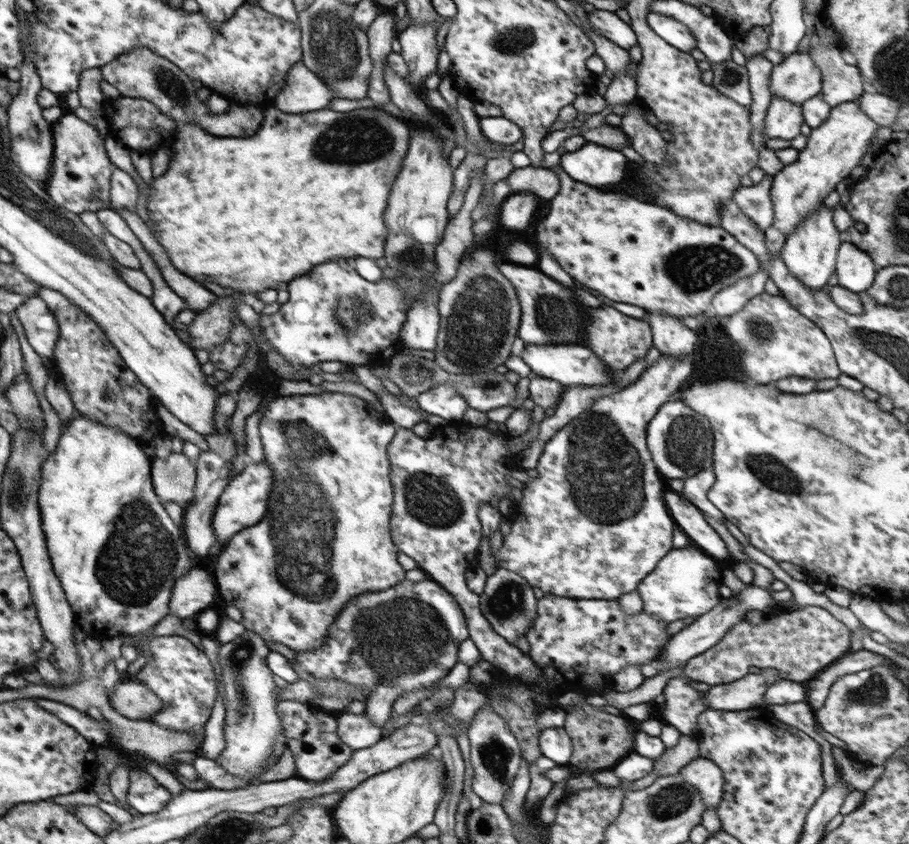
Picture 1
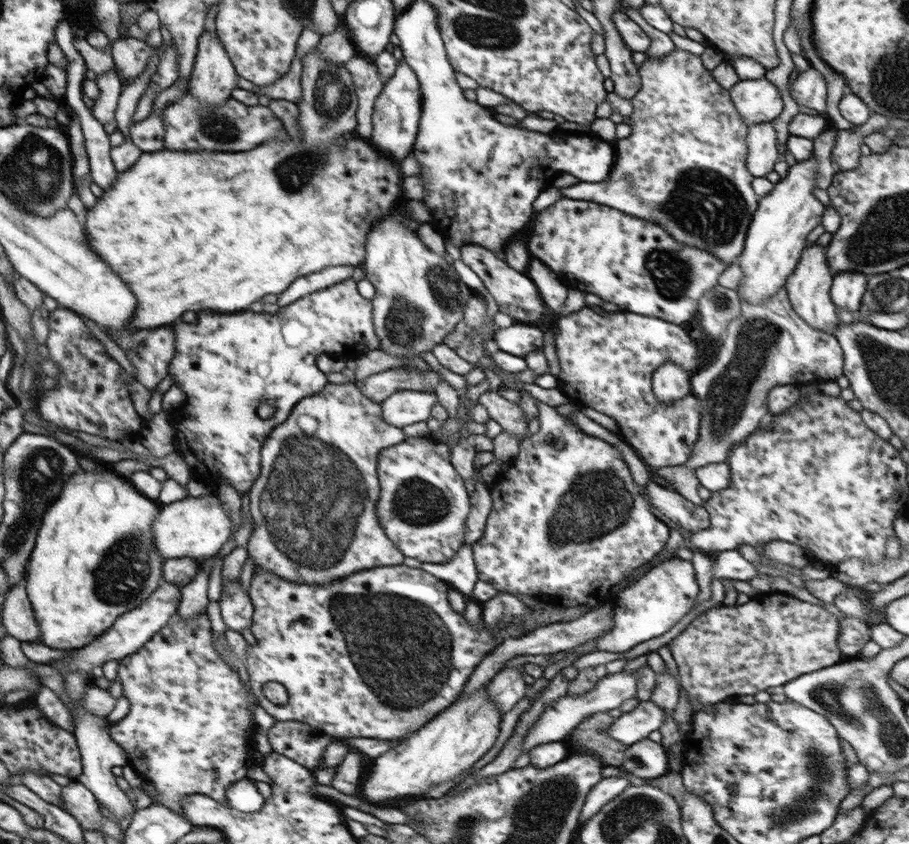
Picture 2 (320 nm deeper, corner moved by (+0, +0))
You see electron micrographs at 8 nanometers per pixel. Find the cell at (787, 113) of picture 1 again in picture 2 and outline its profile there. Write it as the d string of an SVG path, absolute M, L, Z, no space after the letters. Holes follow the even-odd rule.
M771 122L750 125L745 141L748 146L746 167L750 174L756 178L764 178L774 171L774 165L782 156L778 153L777 133Z

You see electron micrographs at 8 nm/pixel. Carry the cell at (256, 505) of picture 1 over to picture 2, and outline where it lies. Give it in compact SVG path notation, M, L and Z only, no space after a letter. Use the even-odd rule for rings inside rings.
M209 492L202 497L187 496L185 499L163 505L161 514L154 522L157 552L162 558L182 558L188 556L199 561L213 558L225 545L233 531L229 514L221 506L217 494Z

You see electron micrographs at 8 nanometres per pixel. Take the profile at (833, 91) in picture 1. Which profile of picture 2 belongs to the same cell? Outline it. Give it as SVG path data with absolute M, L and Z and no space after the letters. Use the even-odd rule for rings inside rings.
M810 66L806 71L792 77L790 95L802 111L826 115L827 84L818 70Z

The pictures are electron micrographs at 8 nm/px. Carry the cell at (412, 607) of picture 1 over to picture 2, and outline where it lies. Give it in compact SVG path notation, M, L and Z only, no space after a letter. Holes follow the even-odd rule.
M403 563L396 566L360 569L360 571L350 574L346 578L334 580L334 582L322 584L322 586L306 586L306 584L286 582L286 580L270 574L270 571L258 571L258 574L252 578L249 591L249 598L253 605L251 630L254 637L256 637L256 646L247 646L245 667L249 674L249 686L257 696L260 707L276 721L294 720L307 722L310 726L316 727L322 732L332 735L334 738L374 738L383 741L399 740L399 738L405 738L405 736L416 732L419 728L425 726L428 721L434 719L439 713L442 713L456 702L474 669L494 649L494 636L498 637L498 641L502 643L510 636L524 636L524 634L528 634L530 631L537 630L542 626L562 623L564 619L566 621L578 619L580 615L590 611L586 606L560 607L552 604L539 604L530 607L530 611L532 611L530 616L520 616L519 619L510 622L510 624L502 624L500 622L500 624L496 625L496 634L490 636L490 633L485 629L484 621L477 629L474 629L462 614L454 612L449 600L450 589L450 585L432 576L429 572L420 568L408 568ZM266 683L280 683L282 686L285 686L288 702L284 706L273 704L265 698L262 694L262 688Z

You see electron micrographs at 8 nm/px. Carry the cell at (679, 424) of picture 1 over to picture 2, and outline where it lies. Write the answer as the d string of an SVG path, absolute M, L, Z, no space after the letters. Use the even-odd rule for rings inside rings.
M584 306L582 310L560 317L556 322L555 348L560 364L558 388L578 410L592 408L611 416L619 426L620 436L654 470L684 464L691 457L693 446L698 440L701 402L692 394L674 402L660 402L652 390L652 375L667 362L676 362L684 371L696 370L700 364L696 344L684 328L661 318L622 310L600 316L600 310L592 312L588 308Z

